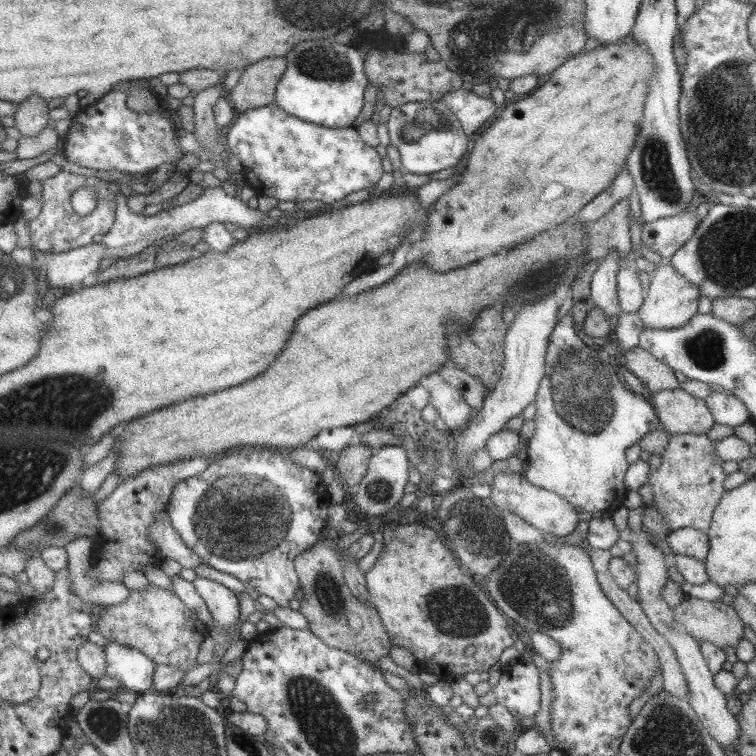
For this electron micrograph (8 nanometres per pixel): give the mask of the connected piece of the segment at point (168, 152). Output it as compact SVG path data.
M111 88L105 92L103 96L90 105L80 108L79 112L74 115L71 120L71 126L67 128L66 134L63 136L63 155L69 162L76 163L77 166L85 168L93 168L103 172L105 170L118 170L127 174L148 174L150 175L157 166L169 162L169 164L177 164L177 161L184 153L179 151L179 145L175 143L175 127L171 121L167 121L167 117L163 117L162 112L147 111L135 112L127 108L126 105L127 92L119 90L119 88Z

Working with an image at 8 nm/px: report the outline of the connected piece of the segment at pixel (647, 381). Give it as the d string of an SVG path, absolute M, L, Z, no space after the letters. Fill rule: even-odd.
M637 346L627 349L619 356L626 370L635 375L651 395L663 389L673 390L679 387L671 368L657 360L647 350Z

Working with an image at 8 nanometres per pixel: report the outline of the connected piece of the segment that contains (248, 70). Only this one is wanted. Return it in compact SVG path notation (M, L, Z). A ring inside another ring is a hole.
M268 57L246 66L229 93L237 113L274 102L275 87L285 67L284 57Z

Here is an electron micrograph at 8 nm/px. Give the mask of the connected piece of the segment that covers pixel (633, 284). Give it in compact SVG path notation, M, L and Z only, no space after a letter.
M626 264L622 265L617 272L616 283L620 312L637 313L646 293L640 286L635 269Z

